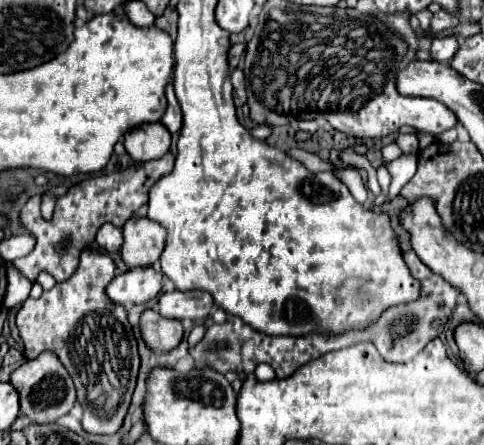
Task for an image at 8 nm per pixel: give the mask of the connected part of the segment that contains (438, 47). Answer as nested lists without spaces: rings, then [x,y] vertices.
[[[448,35],[448,37],[438,37],[432,41],[432,59],[434,61],[448,61],[456,55],[460,43],[458,43],[458,37],[456,35]]]

